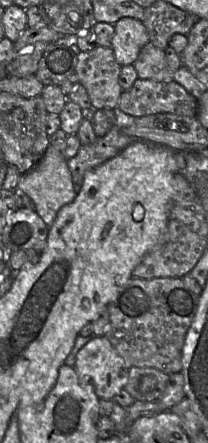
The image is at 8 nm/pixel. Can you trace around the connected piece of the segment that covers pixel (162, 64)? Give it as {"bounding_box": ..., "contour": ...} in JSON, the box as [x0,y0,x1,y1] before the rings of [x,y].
{"bounding_box":[134,42,174,82],"contour":[[[148,42],[140,51],[134,62],[138,78],[150,79],[158,82],[171,82],[174,80],[164,51]]]}

